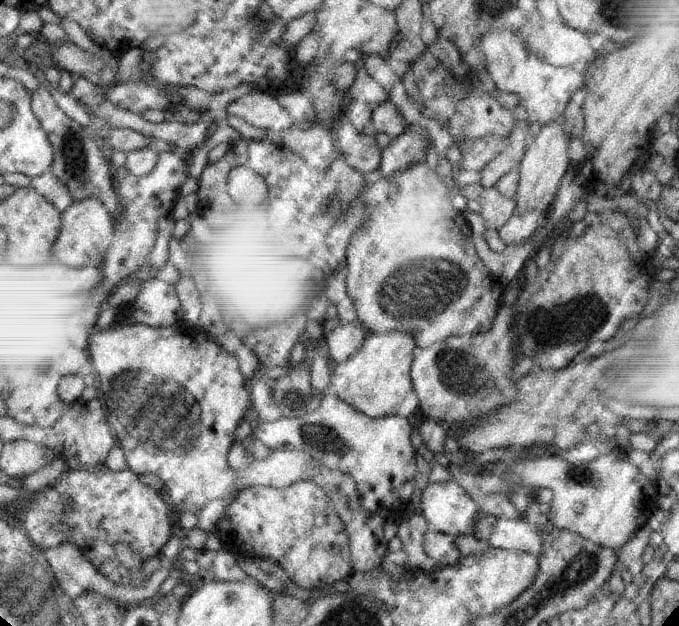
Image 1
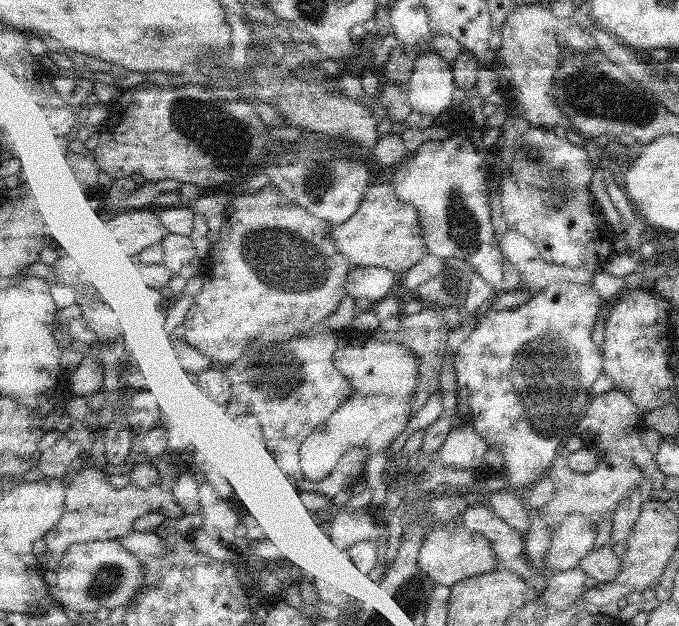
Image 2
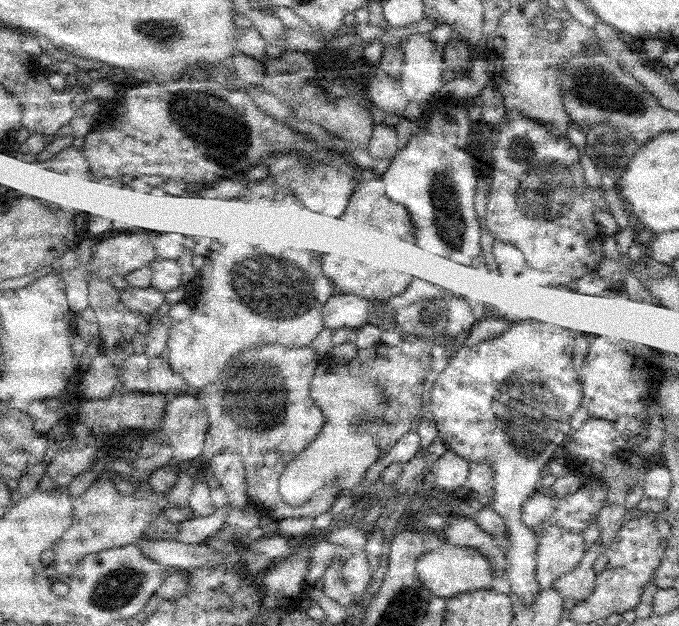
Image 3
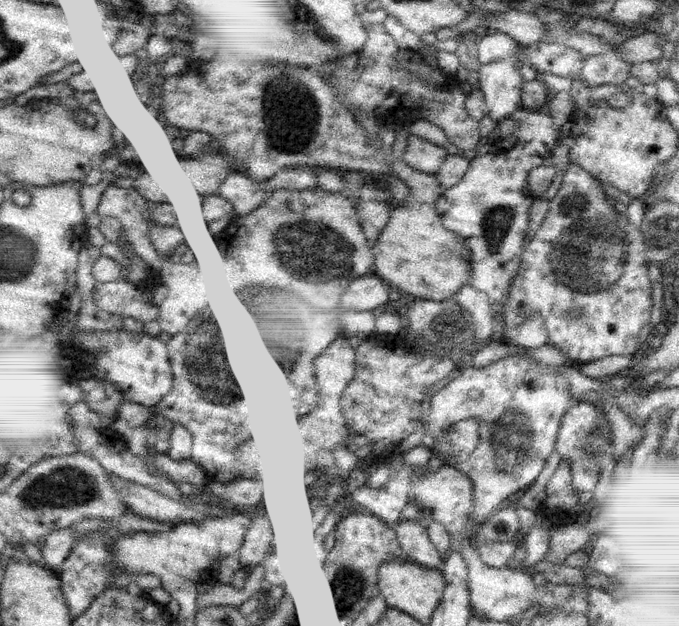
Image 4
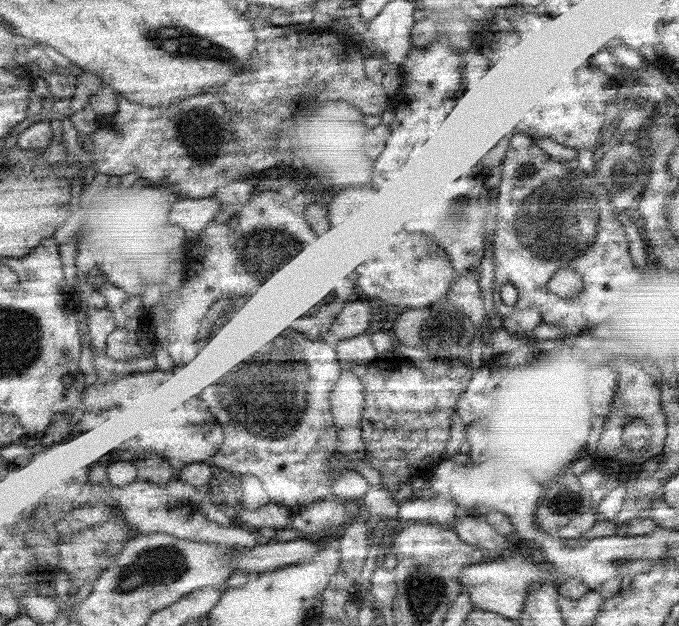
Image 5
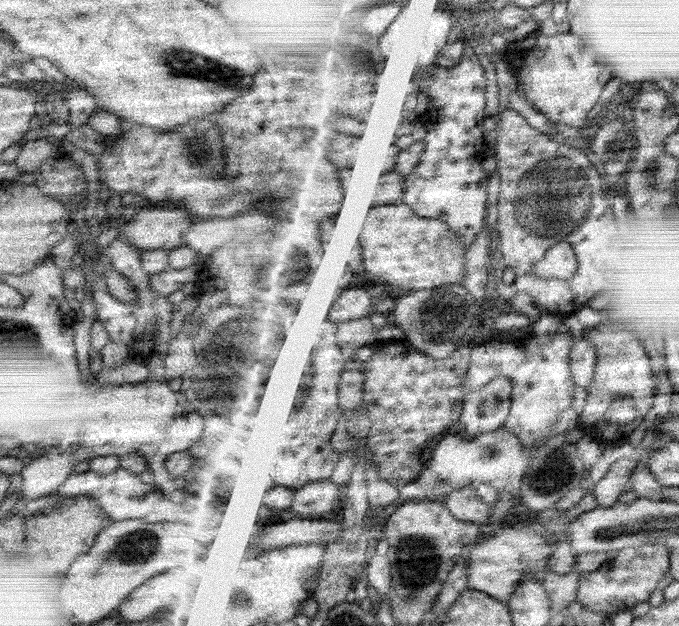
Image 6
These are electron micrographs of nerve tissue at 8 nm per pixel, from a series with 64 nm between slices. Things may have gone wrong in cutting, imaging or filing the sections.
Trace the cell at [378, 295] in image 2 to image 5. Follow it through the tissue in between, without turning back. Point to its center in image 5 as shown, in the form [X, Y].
[354, 319]

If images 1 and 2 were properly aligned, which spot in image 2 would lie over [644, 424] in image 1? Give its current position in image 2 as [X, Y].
[234, 4]

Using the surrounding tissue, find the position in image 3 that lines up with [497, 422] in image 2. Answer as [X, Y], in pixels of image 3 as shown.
[479, 448]

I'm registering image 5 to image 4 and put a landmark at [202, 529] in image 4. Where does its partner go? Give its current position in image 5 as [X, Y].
[297, 567]

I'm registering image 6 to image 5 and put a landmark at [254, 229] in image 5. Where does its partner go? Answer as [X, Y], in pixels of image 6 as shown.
[266, 254]

